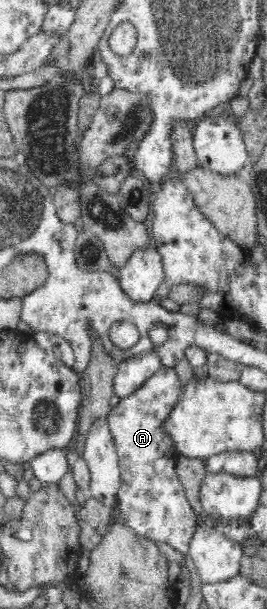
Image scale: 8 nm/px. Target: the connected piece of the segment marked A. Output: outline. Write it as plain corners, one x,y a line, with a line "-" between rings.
163,365
129,396
121,398
106,415
106,420
118,455
120,488
117,507
122,524
138,536
164,542
186,555
196,534
198,519
176,472
181,454
164,427
180,401
182,390
175,368

